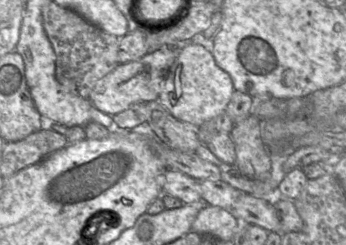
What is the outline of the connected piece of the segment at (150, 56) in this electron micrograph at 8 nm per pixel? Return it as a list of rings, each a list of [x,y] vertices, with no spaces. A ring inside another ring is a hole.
[[[157,49],[148,52],[138,60],[118,64],[110,73],[98,80],[92,88],[89,100],[99,111],[116,115],[132,104],[158,100],[163,88],[163,80],[178,54]]]

